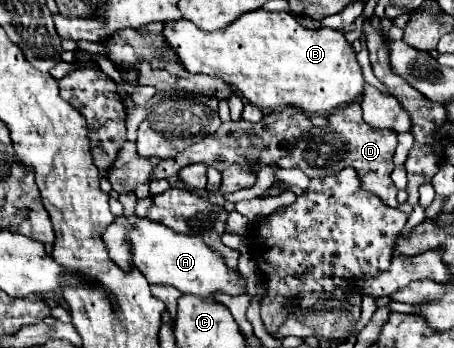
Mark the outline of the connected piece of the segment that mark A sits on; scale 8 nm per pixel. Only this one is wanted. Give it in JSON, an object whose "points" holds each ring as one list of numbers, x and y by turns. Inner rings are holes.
{"points":[[120,215,108,225,104,231,104,243,108,253,120,269,136,267,148,283,162,283,172,285,180,293,192,293,202,297,215,296,217,293,228,295,242,295,244,293,244,279,238,271,230,271,222,257,210,251,200,237,188,237,180,233,172,233,164,225,156,225,156,221,148,221,148,217,138,215]]}

